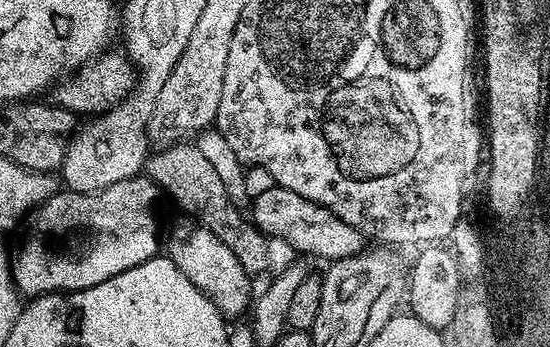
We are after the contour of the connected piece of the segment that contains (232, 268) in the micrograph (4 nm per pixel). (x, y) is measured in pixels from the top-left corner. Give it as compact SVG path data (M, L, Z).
M191 220L175 223L166 231L163 240L165 256L185 276L187 282L195 284L203 295L218 308L220 314L229 320L238 319L248 311L251 302L251 276L241 268L237 256L217 236Z

